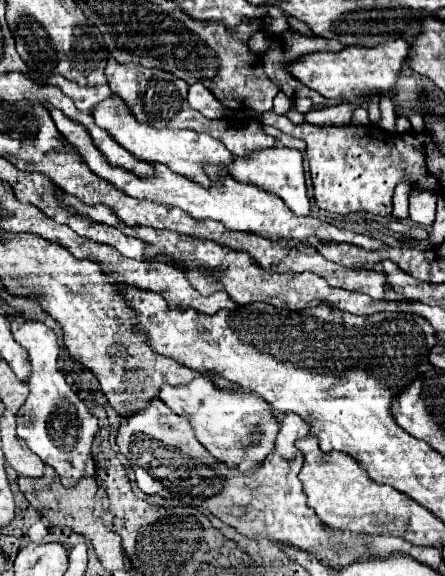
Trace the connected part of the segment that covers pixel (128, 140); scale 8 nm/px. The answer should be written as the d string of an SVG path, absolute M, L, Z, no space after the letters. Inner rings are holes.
M114 95L102 103L98 103L92 109L92 117L96 119L96 125L106 129L112 139L122 145L126 151L130 151L134 157L138 157L140 161L146 163L162 163L166 167L170 167L174 173L180 173L192 181L196 181L202 187L210 187L212 181L206 175L206 165L214 165L218 167L222 173L228 173L228 167L234 159L234 155L216 139L212 139L210 135L204 133L196 133L196 131L172 131L172 129L164 129L164 131L156 131L154 127L148 127L144 123L136 123L136 119L132 119L132 113L124 107L124 101Z

